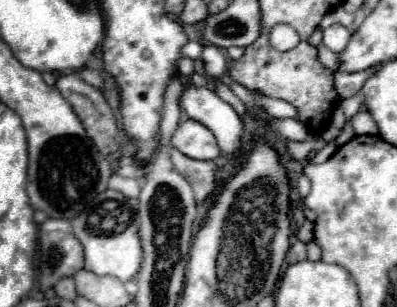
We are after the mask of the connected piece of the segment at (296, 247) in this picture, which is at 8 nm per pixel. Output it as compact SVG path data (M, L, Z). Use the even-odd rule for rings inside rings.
M296 240L288 250L288 262L300 262L306 258L306 244L302 240Z

